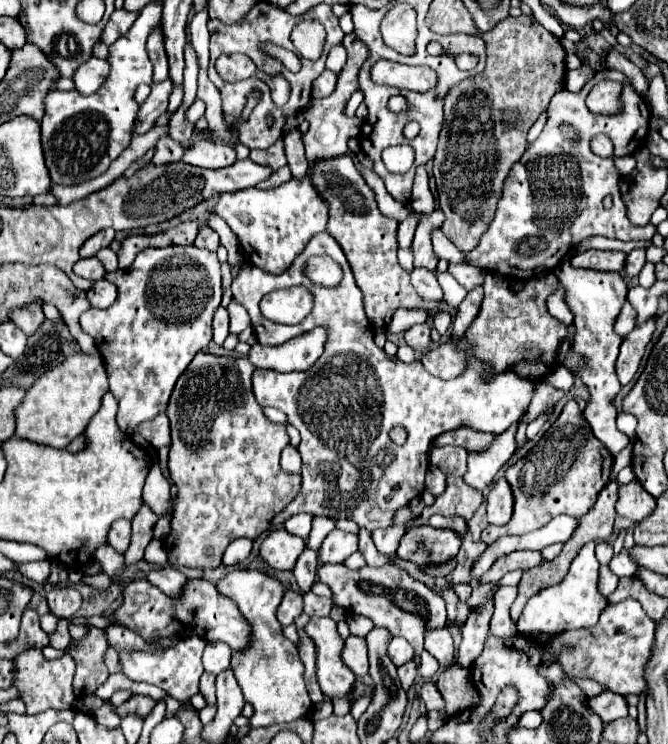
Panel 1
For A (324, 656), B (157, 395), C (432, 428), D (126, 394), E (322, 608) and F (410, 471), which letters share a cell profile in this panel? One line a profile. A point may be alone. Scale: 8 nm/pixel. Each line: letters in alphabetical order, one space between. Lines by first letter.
A
B D
C F
E

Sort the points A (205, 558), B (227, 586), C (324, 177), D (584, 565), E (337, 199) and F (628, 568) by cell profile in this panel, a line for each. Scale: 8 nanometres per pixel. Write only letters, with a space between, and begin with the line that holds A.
A
B
C E
D
F

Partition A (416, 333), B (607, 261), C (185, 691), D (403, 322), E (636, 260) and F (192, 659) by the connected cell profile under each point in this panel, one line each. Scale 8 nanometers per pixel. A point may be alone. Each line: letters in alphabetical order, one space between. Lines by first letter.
A
B
C F
D
E

